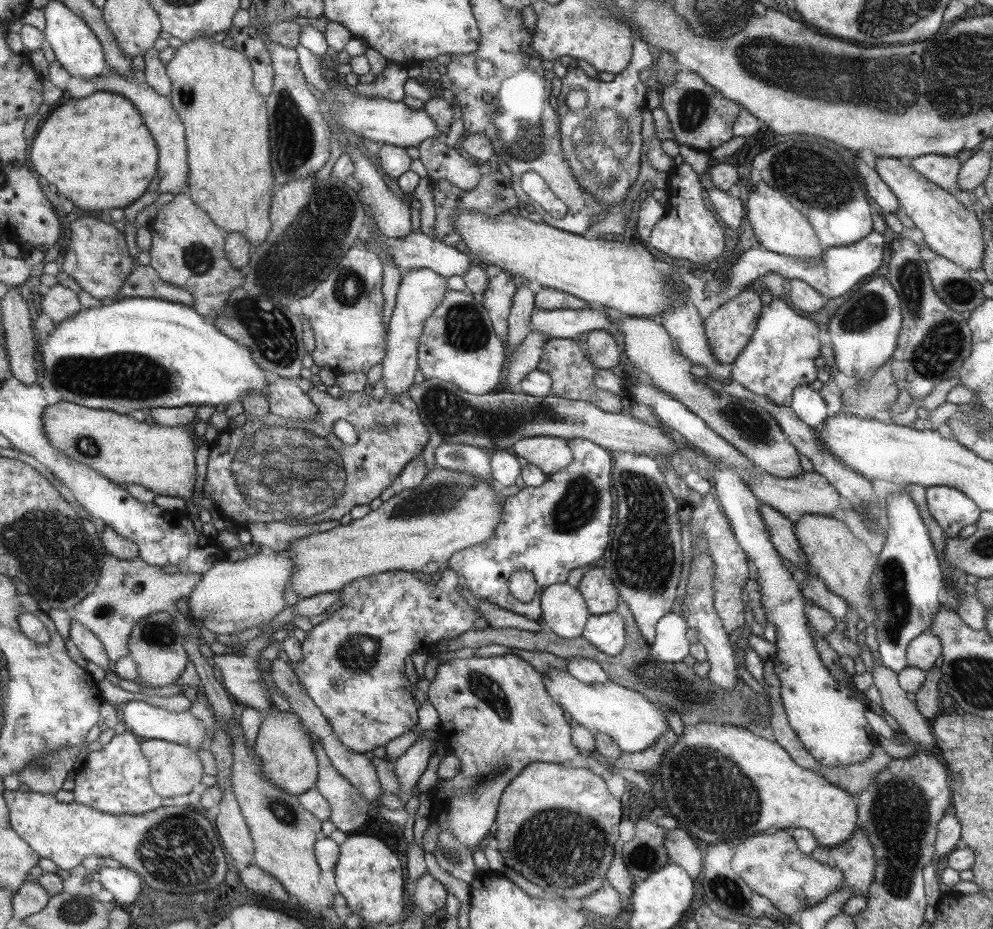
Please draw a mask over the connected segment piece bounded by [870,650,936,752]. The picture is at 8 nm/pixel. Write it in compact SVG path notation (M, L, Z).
M871 650L872 681L881 695L881 708L895 719L900 732L917 744L918 749L932 752L936 742L926 720L916 706L905 697L905 691L898 685L898 676L889 668L881 665L879 654Z

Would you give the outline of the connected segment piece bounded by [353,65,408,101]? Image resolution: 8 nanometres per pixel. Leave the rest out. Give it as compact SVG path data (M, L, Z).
M388 65L381 75L375 77L370 84L360 84L353 88L359 96L374 96L389 101L402 101L403 84L407 80L406 67Z

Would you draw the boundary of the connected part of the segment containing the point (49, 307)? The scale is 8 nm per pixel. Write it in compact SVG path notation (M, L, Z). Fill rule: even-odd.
M58 284L51 289L43 290L43 312L48 315L55 326L71 319L84 308L79 302L79 296L73 290Z

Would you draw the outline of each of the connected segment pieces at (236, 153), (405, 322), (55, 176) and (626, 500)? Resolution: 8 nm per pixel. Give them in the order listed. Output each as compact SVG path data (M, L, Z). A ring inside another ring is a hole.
M197 36L193 40L183 42L179 48L175 49L173 58L171 58L165 67L167 77L171 81L171 105L174 106L174 112L179 114L179 120L182 120L184 124L185 138L187 139L187 188L184 190L184 193L199 208L202 208L220 229L228 233L243 235L252 246L262 243L266 239L267 232L270 231L270 200L273 198L273 191L277 186L275 185L273 169L270 167L269 117L265 116L266 103L263 102L263 96L254 87L254 84L251 84L252 69L250 68L250 60L237 49L225 48L220 42L213 40L211 37Z
M420 268L400 274L397 302L389 317L387 326L387 354L381 364L381 382L386 394L402 394L408 390L413 382L413 373L418 368L418 343L422 336L423 324L430 318L435 307L444 299L448 290L445 286L446 277L439 276L430 268Z
M99 90L88 96L85 100L71 99L52 110L51 118L42 124L39 136L34 138L31 149L31 160L35 170L45 176L51 184L59 188L65 196L69 196L79 208L85 210L105 210L105 208L125 208L133 200L137 200L151 178L155 178L155 162L157 160L157 148L143 126L139 112L124 95Z
M621 452L613 468L615 512L617 524L611 536L611 556L607 570L617 586L621 602L625 602L637 622L647 644L653 642L657 620L673 610L675 586L681 574L679 520L675 514L675 498L663 482L657 464L647 455Z

